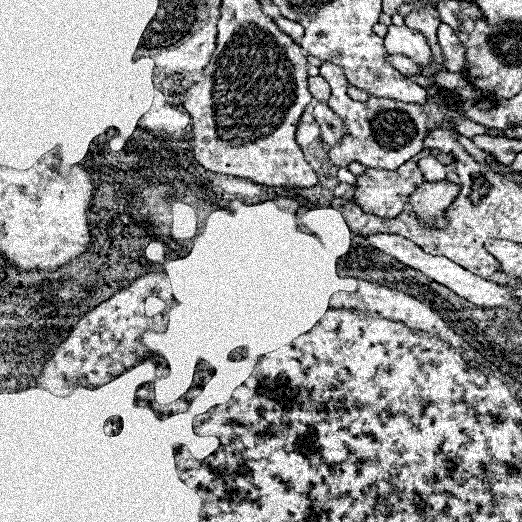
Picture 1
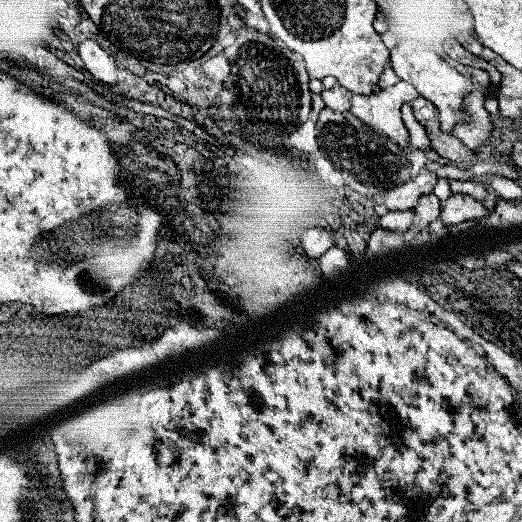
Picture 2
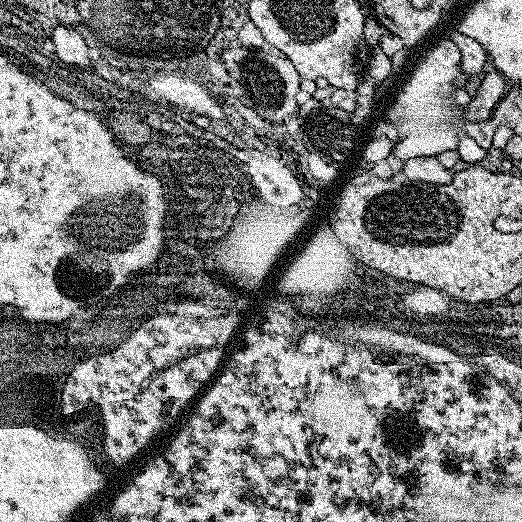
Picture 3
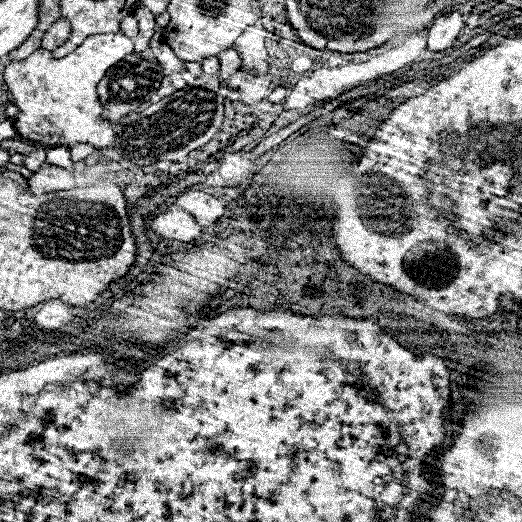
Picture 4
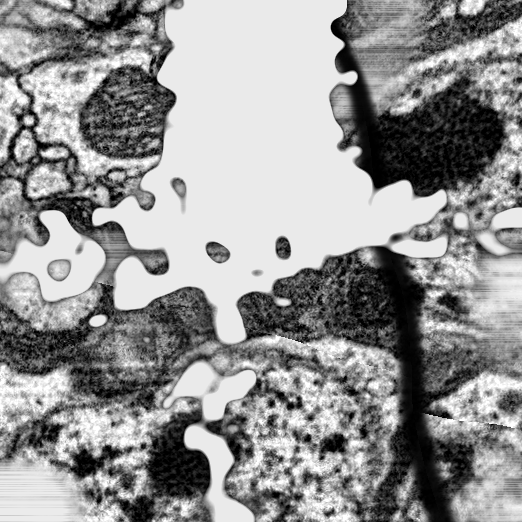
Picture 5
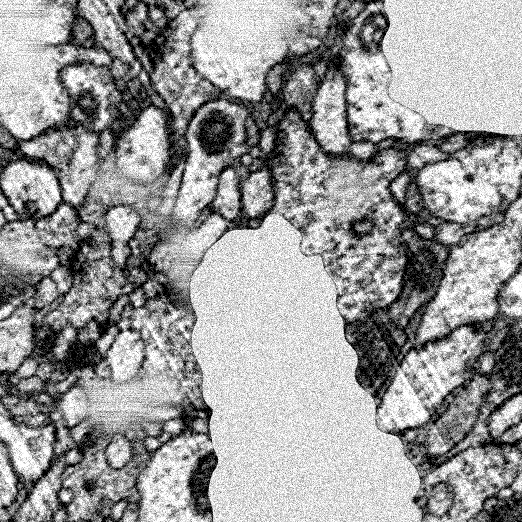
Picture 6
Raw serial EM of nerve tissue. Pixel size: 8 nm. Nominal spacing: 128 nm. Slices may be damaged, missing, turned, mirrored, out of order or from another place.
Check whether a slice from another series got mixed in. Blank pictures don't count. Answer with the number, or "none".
6

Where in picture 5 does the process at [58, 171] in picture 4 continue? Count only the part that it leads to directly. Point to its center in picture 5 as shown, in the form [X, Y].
[47, 179]

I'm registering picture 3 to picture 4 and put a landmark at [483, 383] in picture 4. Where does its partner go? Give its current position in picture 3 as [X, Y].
[37, 399]

